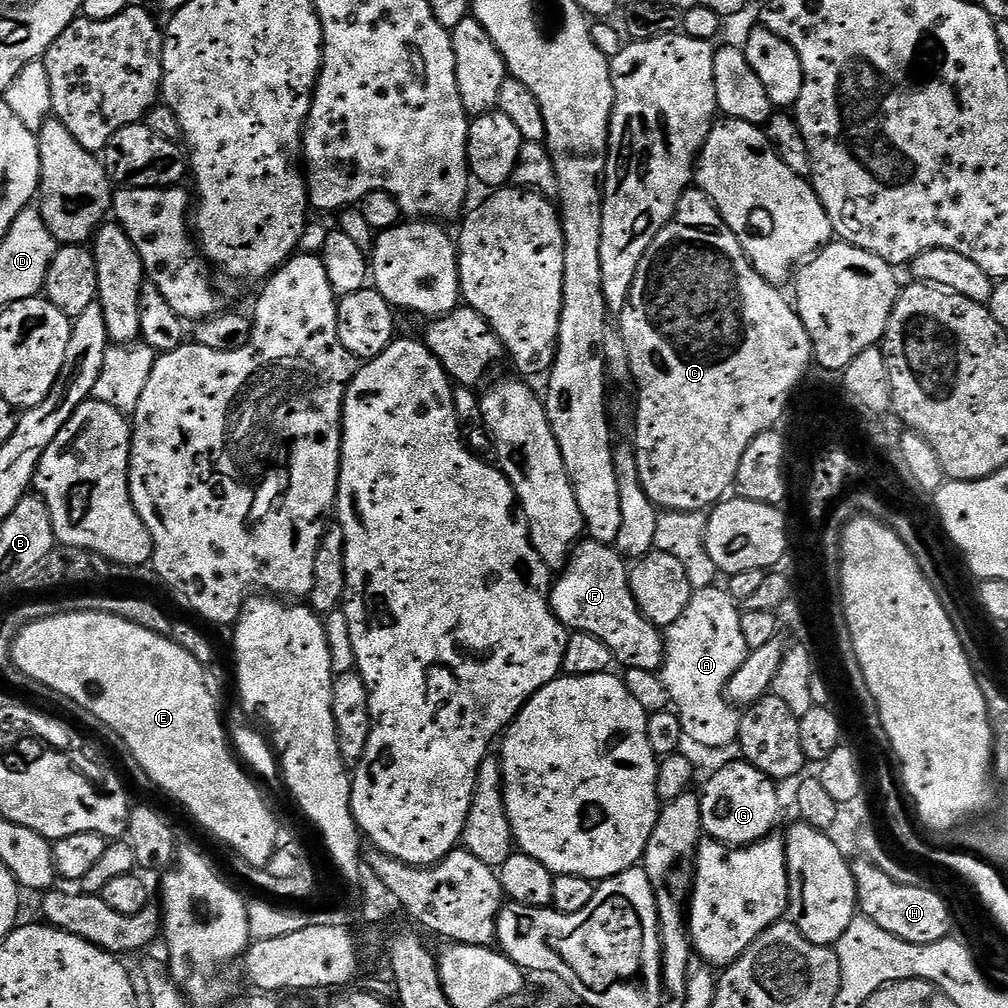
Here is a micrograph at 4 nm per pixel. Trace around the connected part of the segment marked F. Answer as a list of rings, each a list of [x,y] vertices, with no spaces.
[[[581,539],[568,557],[568,566],[550,588],[552,613],[572,632],[594,634],[610,646],[612,659],[621,669],[659,672],[666,663],[666,645],[661,629],[642,615],[634,602],[625,557],[611,544]]]

